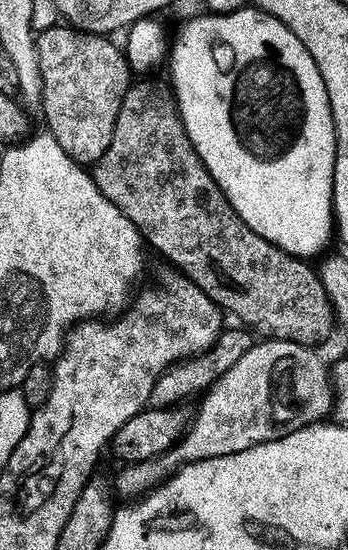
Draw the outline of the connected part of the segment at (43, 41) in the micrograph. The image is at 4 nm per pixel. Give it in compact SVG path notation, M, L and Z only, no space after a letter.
M60 23L49 27L49 31L38 34L35 49L39 52L43 99L41 110L47 120L46 128L61 143L65 155L69 155L78 165L94 166L105 155L109 139L113 139L113 127L117 123L117 113L127 94L127 88L133 84L133 72L127 63L124 50L111 42L112 38L98 33L84 33L74 27Z

